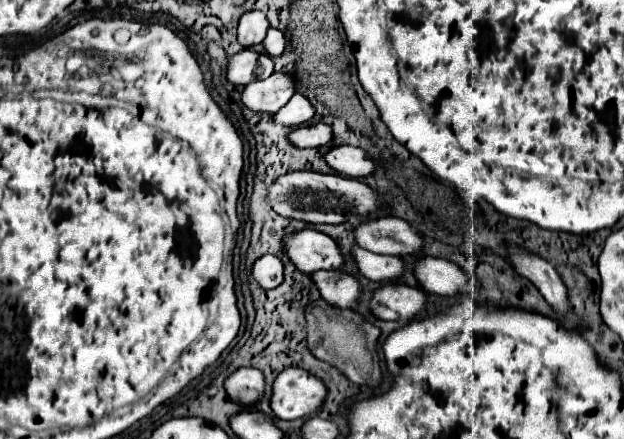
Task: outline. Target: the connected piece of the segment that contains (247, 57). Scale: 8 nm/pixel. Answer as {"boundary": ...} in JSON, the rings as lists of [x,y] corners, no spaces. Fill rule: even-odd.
{"boundary":[[[242,49],[240,53],[230,57],[228,63],[228,81],[234,85],[248,85],[252,81],[266,79],[274,73],[274,59],[264,51]]]}

